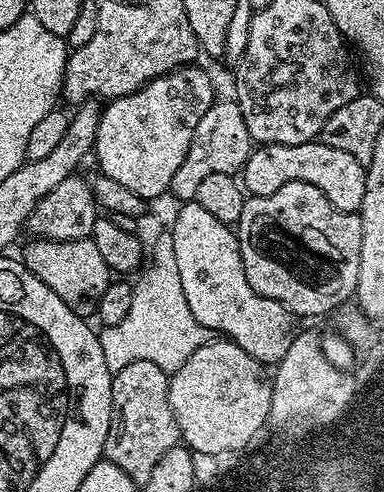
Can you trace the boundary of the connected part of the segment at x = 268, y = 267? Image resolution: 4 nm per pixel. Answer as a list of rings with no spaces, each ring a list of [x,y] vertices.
[[[295,181],[278,187],[274,195],[249,196],[234,230],[240,241],[242,266],[250,287],[266,299],[277,300],[293,315],[320,317],[323,313],[331,314],[355,294],[358,263],[362,263],[362,219],[359,212],[338,211],[318,187]]]

